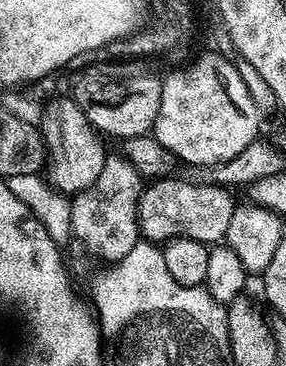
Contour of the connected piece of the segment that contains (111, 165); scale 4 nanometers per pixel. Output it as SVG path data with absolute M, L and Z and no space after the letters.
M122 155L108 156L101 173L91 186L70 198L70 226L74 240L84 245L103 263L125 259L141 239L139 231L139 196L145 188L144 178Z

